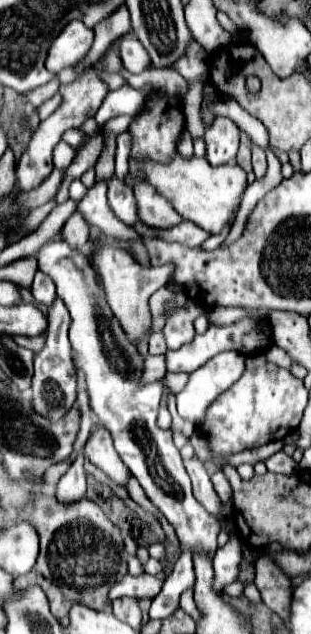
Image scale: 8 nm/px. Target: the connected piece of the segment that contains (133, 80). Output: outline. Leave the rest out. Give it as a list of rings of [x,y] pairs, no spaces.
[[[121,68],[119,74],[125,78],[125,82],[137,90],[141,90],[143,84],[151,84],[153,90],[161,90],[161,92],[167,92],[167,94],[175,94],[179,98],[185,96],[187,92],[187,82],[183,76],[179,76],[175,70],[171,68],[151,68],[151,70],[145,70],[141,74],[129,74],[129,70]]]

